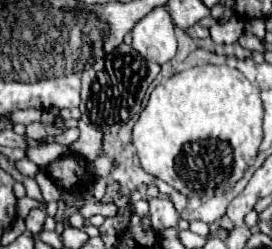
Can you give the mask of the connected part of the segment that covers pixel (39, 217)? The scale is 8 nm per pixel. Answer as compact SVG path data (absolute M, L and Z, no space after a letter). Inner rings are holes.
M31 209L31 213L27 215L27 229L31 233L39 233L43 223L45 223L45 211L43 209Z

